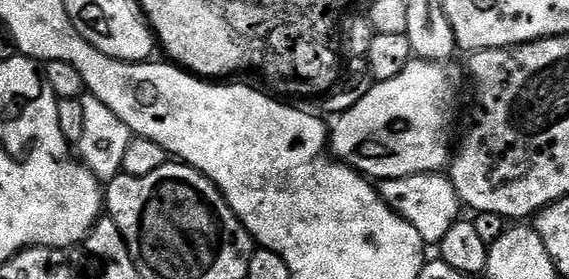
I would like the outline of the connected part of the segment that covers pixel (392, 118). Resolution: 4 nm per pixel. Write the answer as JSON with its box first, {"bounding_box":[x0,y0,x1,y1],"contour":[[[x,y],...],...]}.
{"bounding_box":[328,57,458,181],"contour":[[[416,57],[408,69],[400,73],[400,77],[375,83],[366,97],[361,97],[356,105],[333,120],[335,123],[332,123],[328,135],[328,147],[333,158],[346,163],[355,171],[361,171],[374,181],[445,172],[452,158],[450,134],[454,131],[454,110],[458,107],[458,91],[454,88],[453,77],[446,69],[441,63],[429,63]]]}

